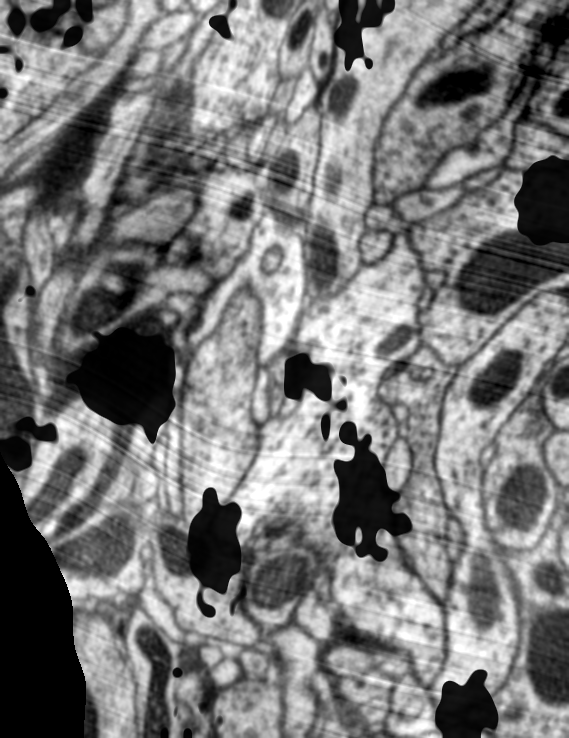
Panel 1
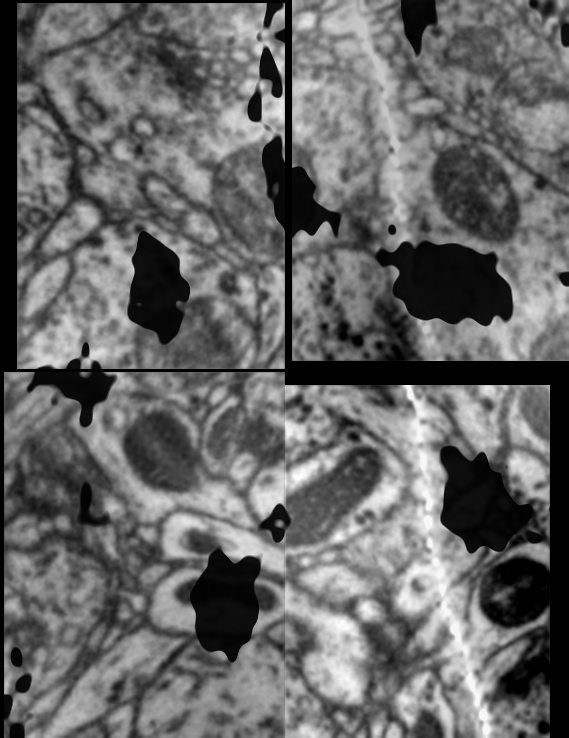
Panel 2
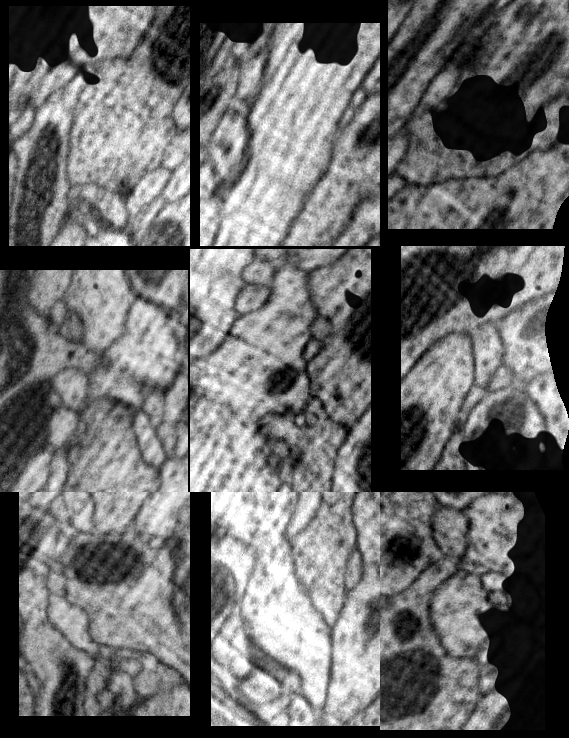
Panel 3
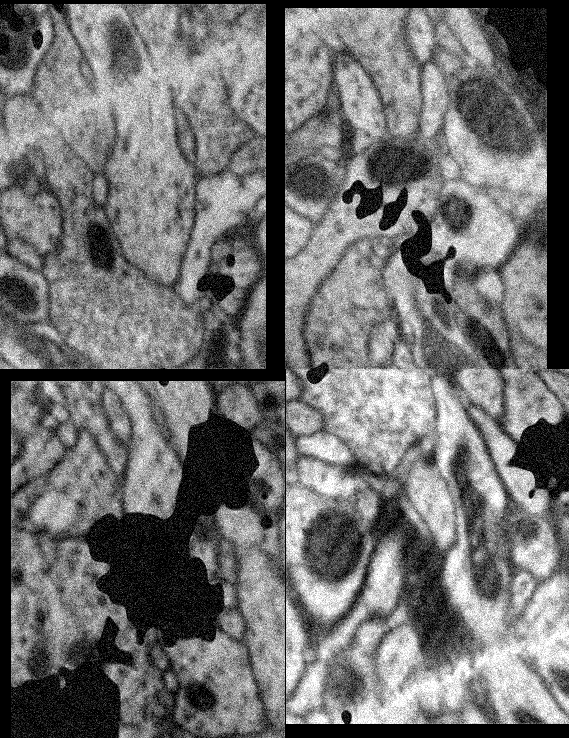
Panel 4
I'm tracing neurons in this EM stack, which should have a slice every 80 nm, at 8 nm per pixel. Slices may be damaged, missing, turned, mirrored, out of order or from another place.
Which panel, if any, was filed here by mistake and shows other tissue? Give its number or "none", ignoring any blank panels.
2

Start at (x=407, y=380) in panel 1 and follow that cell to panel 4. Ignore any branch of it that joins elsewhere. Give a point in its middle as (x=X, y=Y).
(x=209, y=132)

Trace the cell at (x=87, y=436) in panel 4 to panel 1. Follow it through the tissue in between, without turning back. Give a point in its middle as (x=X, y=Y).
(x=537, y=148)

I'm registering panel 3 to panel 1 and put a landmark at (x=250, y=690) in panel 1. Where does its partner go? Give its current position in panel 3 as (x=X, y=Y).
(x=170, y=706)

